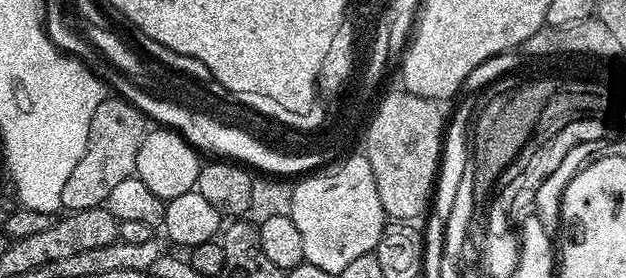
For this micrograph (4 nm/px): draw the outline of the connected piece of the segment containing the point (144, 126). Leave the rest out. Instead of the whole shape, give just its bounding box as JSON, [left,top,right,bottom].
[60,96,150,212]

